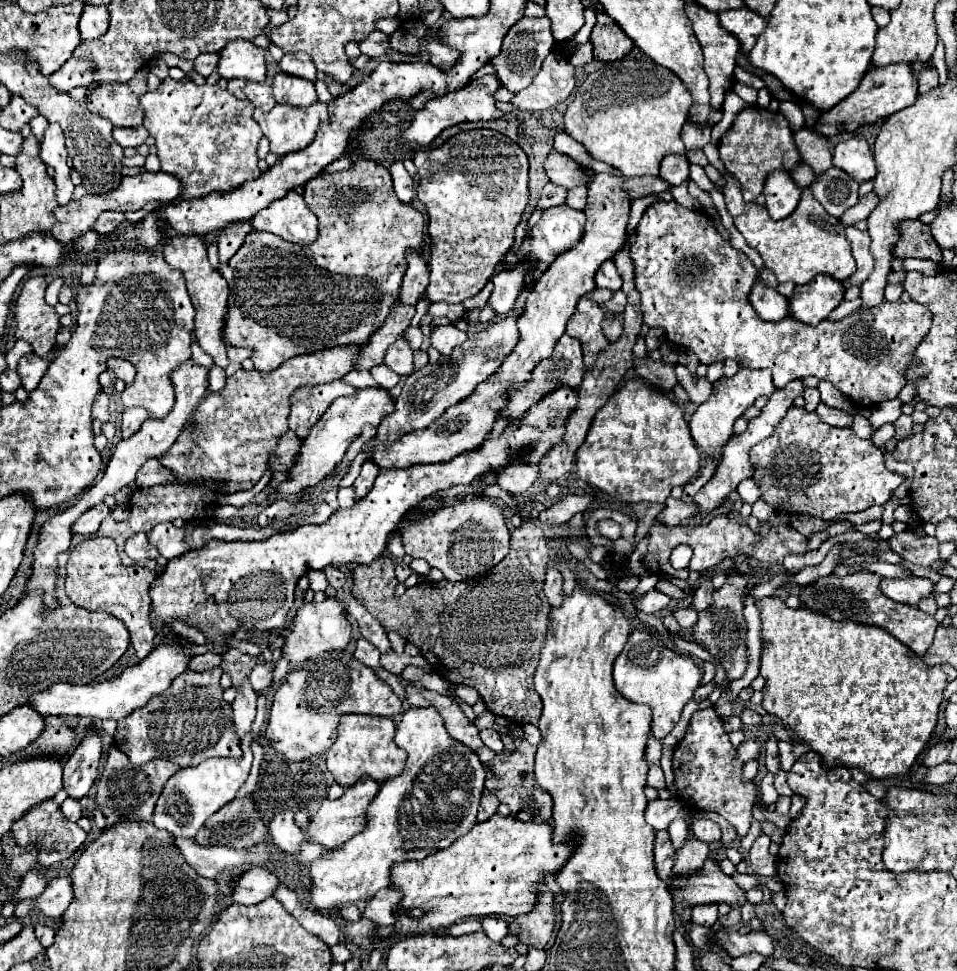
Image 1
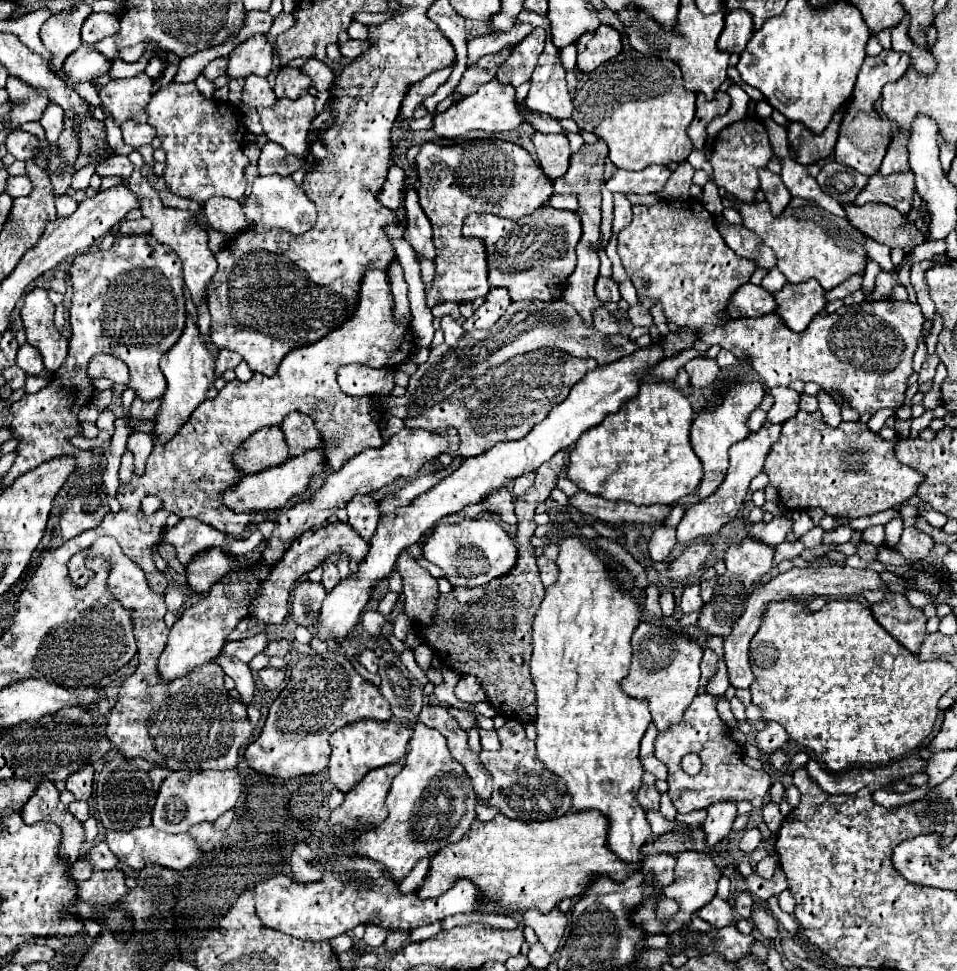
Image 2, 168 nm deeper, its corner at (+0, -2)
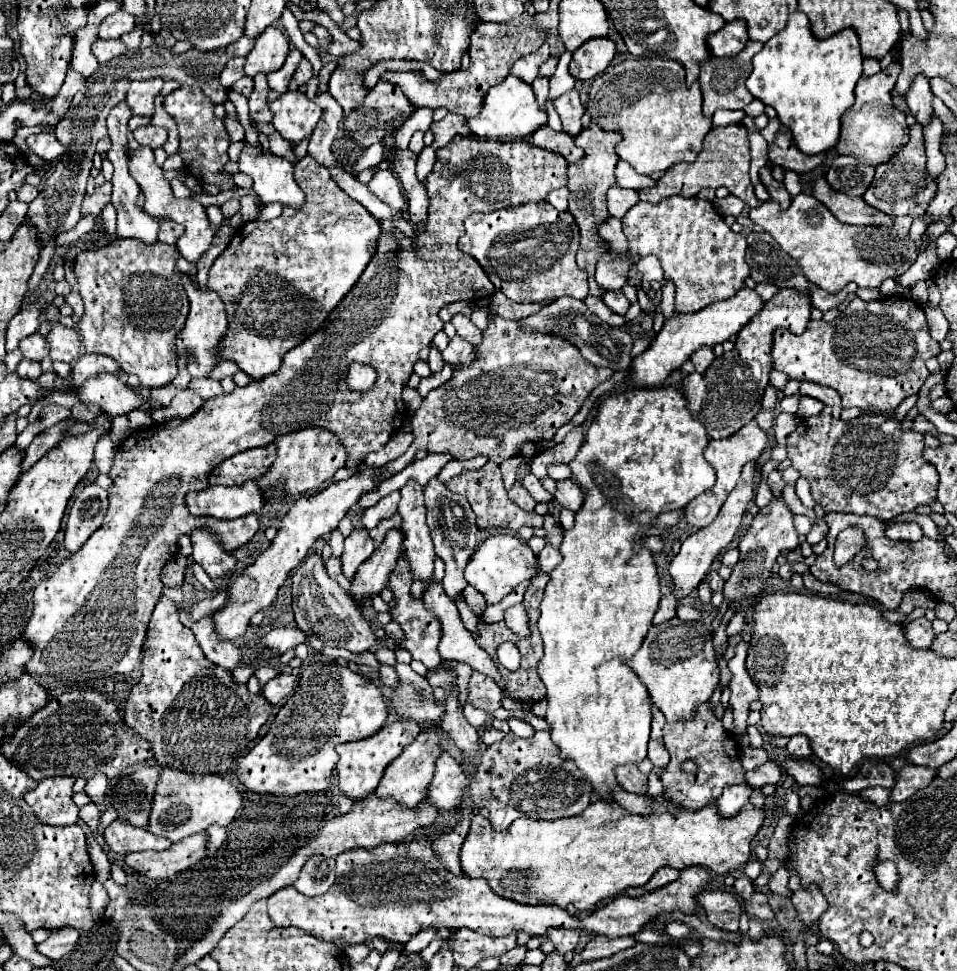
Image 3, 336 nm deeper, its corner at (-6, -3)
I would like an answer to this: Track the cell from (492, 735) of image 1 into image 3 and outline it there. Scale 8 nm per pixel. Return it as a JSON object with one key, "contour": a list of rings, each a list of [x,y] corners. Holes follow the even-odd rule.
{"contour":[[[487,727],[487,729],[481,733],[481,741],[483,741],[487,747],[493,745],[493,743],[499,743],[503,737],[505,737],[505,733],[503,733],[503,731],[497,731],[497,729],[493,729],[493,727]]]}

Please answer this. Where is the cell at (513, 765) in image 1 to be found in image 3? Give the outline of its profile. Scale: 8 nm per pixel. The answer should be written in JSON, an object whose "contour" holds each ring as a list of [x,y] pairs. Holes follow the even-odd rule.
{"contour":[[[537,731],[533,737],[521,739],[513,733],[507,733],[503,741],[487,747],[481,755],[481,763],[471,777],[471,801],[477,809],[489,809],[489,821],[495,831],[507,829],[515,819],[529,817],[529,819],[561,819],[583,813],[591,803],[591,787],[583,781],[583,773],[571,765],[571,761],[559,757],[559,749],[551,741],[547,731]]]}

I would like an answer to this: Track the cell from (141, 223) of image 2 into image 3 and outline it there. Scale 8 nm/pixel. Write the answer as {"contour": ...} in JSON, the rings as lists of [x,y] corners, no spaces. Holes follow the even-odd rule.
{"contour":[[[157,219],[159,221],[159,241],[163,243],[175,243],[177,237],[183,233],[183,227],[175,221],[169,221],[169,219]]]}

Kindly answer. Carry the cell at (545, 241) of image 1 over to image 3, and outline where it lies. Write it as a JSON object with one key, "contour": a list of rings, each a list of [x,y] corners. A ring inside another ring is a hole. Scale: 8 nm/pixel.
{"contour":[[[547,201],[507,207],[493,213],[473,213],[465,221],[465,235],[459,239],[459,249],[473,255],[495,289],[505,293],[511,301],[541,303],[563,295],[575,299],[587,297],[587,273],[583,273],[575,263],[579,251],[579,227],[569,211],[557,211]]]}

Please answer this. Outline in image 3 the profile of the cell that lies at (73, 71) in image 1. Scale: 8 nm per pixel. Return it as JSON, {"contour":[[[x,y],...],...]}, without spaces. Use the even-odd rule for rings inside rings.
{"contour":[[[97,39],[91,45],[91,49],[93,49],[93,55],[97,57],[99,65],[103,65],[103,63],[111,61],[113,57],[119,57],[119,55],[123,55],[127,51],[121,41],[103,41],[103,39]]]}

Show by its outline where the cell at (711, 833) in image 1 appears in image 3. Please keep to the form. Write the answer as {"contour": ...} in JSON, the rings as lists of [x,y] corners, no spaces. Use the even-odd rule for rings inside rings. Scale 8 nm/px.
{"contour":[[[729,785],[727,789],[723,789],[723,795],[715,801],[719,815],[723,819],[735,817],[747,805],[751,793],[753,793],[753,789],[749,789],[747,785]]]}

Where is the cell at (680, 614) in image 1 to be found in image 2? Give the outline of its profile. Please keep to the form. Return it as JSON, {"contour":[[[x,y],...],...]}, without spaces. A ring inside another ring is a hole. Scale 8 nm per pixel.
{"contour":[[[693,584],[693,586],[687,586],[683,596],[681,596],[681,610],[683,614],[689,614],[693,610],[699,610],[703,606],[703,600],[699,596],[699,584]]]}

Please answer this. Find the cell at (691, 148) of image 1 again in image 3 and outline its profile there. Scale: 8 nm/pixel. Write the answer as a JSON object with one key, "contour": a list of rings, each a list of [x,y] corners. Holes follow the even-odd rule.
{"contour":[[[749,41],[745,49],[735,55],[735,57],[713,57],[703,65],[701,75],[699,75],[699,85],[703,91],[703,115],[711,117],[717,109],[745,109],[751,101],[753,95],[745,87],[745,77],[751,73],[751,57],[761,49],[763,45],[759,41]]]}

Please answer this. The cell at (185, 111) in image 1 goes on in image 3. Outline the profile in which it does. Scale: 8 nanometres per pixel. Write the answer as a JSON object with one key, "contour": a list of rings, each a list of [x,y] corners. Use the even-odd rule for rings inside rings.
{"contour":[[[179,87],[163,99],[165,111],[175,119],[179,129],[179,155],[183,159],[183,167],[199,181],[203,193],[217,195],[221,191],[233,191],[237,185],[233,183],[233,175],[225,171],[229,163],[227,149],[231,139],[227,135],[225,123],[213,115],[213,101],[203,95],[201,89],[195,87]]]}

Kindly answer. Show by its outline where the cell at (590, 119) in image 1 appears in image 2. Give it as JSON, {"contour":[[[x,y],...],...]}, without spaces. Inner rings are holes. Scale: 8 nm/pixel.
{"contour":[[[627,50],[623,58],[601,64],[597,70],[587,74],[585,84],[573,96],[575,110],[573,120],[581,130],[593,132],[597,138],[605,140],[609,146],[609,160],[623,170],[643,170],[651,164],[671,164],[683,162],[693,150],[687,136],[687,126],[695,116],[695,94],[683,88],[681,70],[671,60],[661,60],[655,56],[645,56],[635,50]]]}

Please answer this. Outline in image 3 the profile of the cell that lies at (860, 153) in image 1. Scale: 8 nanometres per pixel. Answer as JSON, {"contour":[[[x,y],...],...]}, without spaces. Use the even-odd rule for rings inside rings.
{"contour":[[[893,61],[887,69],[881,69],[877,75],[861,77],[855,89],[855,103],[853,107],[841,117],[841,137],[837,143],[839,155],[853,155],[865,165],[881,165],[887,163],[893,155],[899,153],[909,141],[909,127],[905,123],[905,115],[893,107],[891,91],[895,87],[895,81],[901,73],[901,61]]]}

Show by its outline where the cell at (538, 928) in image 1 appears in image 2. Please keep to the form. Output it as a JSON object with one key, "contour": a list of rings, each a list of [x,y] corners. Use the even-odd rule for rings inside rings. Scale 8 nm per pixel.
{"contour":[[[553,908],[547,914],[529,910],[523,914],[523,922],[525,926],[531,926],[535,930],[535,934],[539,936],[539,942],[545,946],[549,954],[555,954],[559,950],[567,928],[567,916],[559,908]]]}

